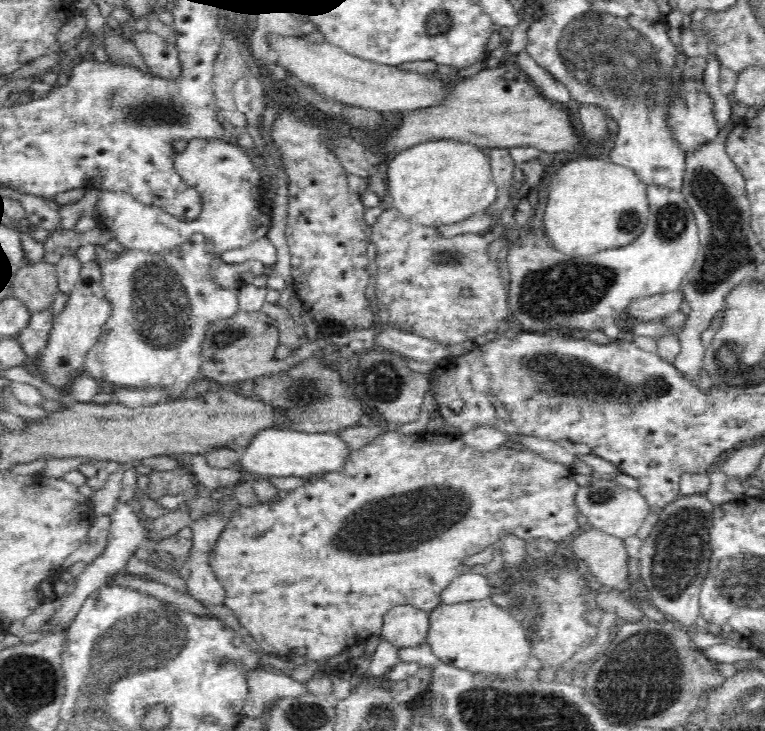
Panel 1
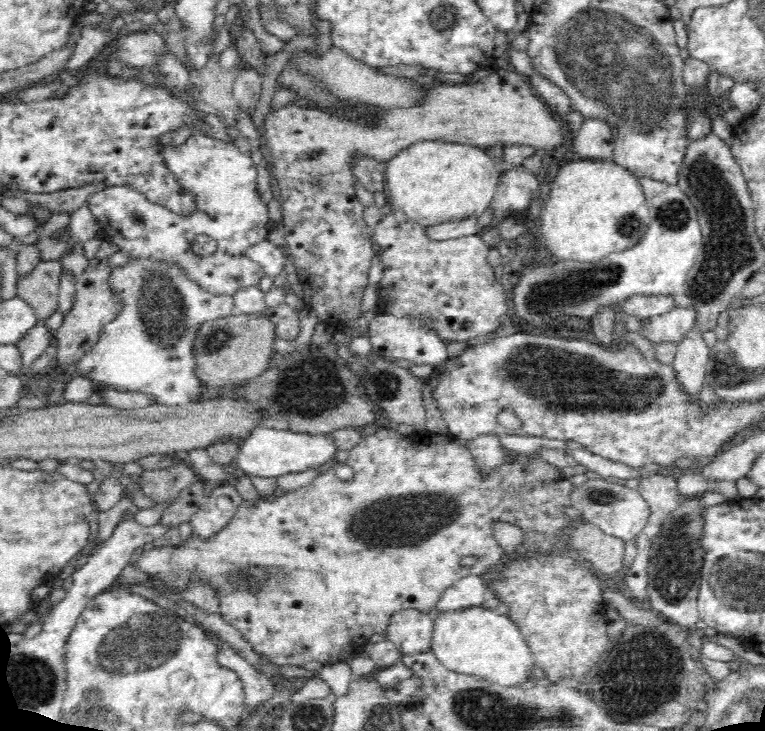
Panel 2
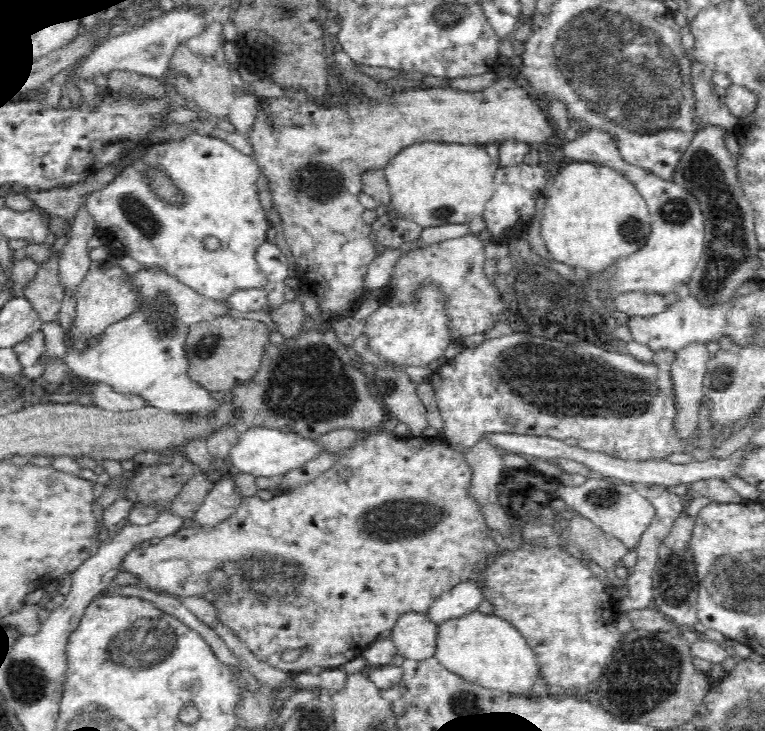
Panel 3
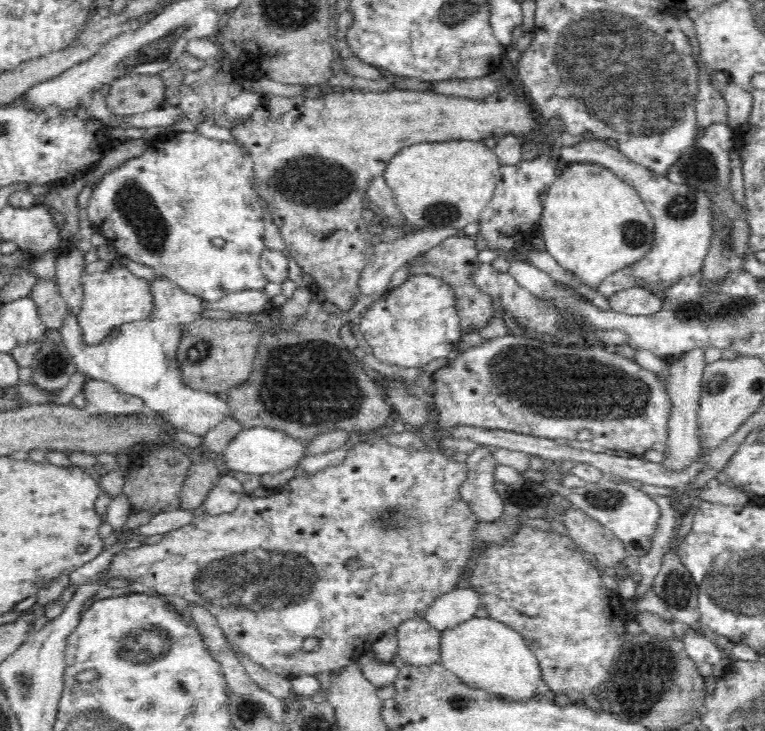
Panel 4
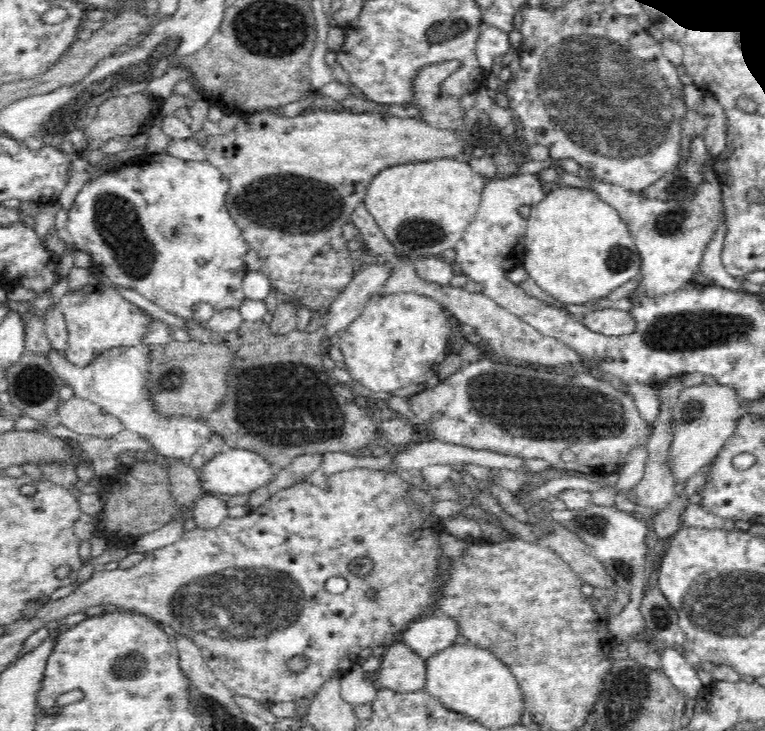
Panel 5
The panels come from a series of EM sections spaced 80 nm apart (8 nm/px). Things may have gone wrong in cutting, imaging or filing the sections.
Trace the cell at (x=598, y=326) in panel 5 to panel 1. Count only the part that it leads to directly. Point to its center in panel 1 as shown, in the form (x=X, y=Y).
(x=657, y=307)

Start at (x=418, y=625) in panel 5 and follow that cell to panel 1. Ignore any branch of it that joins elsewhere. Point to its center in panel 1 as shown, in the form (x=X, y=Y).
(x=469, y=587)

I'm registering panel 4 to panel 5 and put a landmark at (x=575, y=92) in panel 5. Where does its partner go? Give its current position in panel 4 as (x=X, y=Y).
(x=594, y=71)

